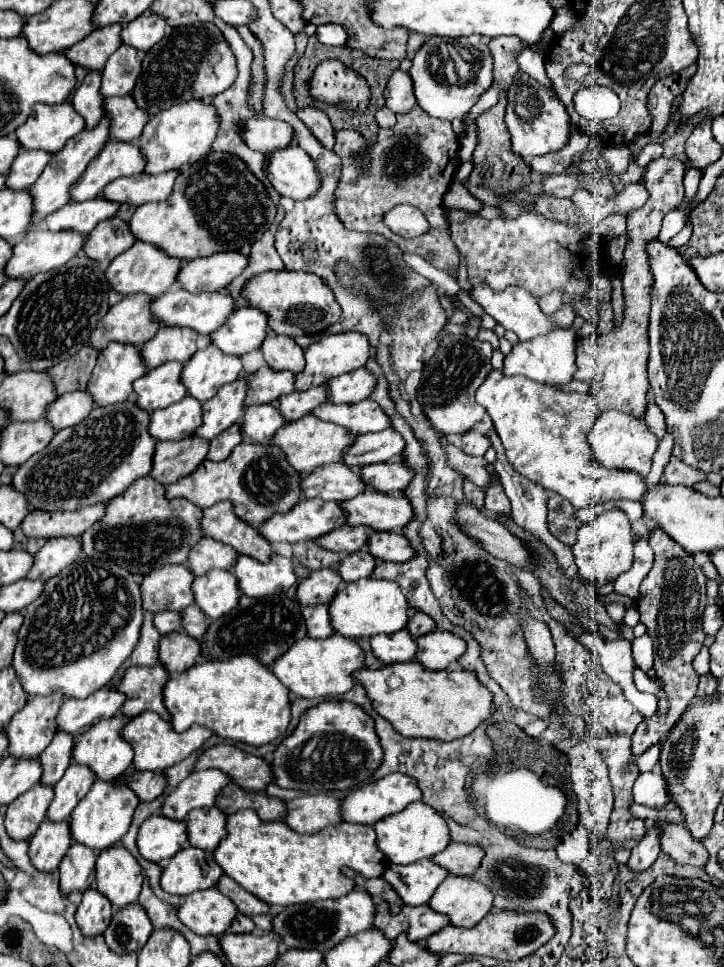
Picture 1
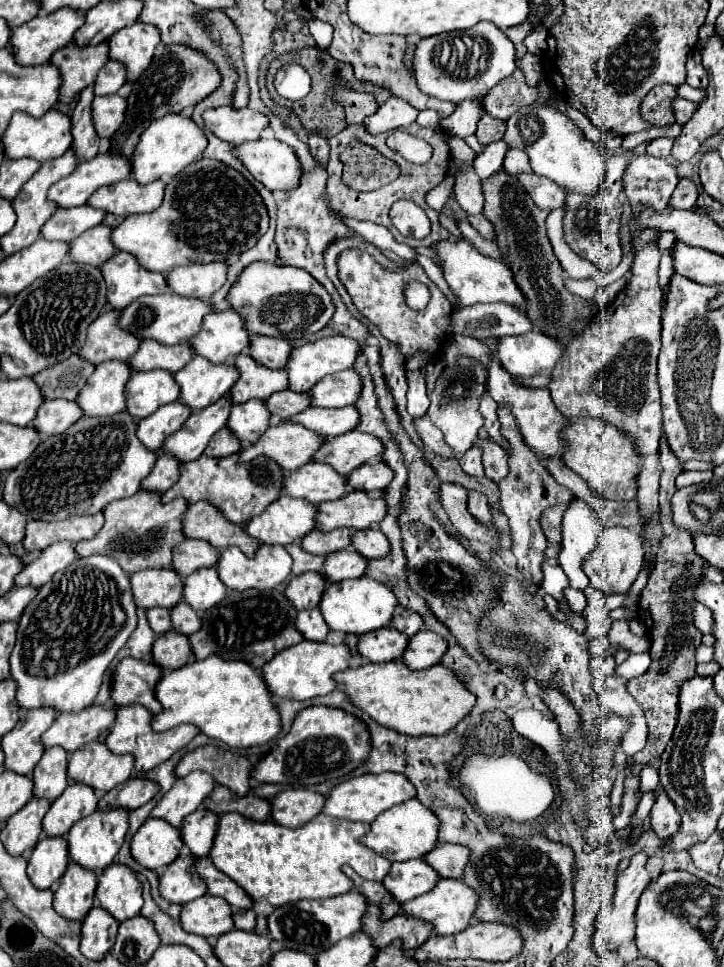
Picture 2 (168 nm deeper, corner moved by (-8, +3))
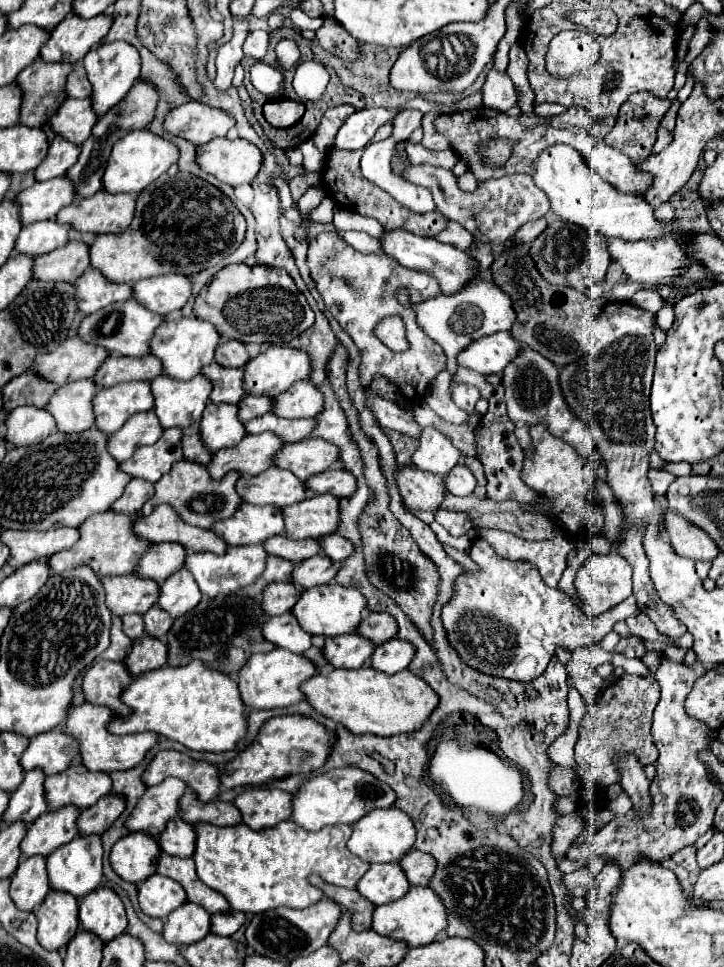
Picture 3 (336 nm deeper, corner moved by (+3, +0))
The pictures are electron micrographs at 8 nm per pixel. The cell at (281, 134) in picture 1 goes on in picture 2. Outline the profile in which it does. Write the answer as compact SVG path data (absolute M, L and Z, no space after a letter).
M226 105L226 107L206 109L202 119L208 131L212 131L218 139L232 145L256 141L260 137L260 131L268 127L268 119L262 113L252 111L248 107L234 109Z

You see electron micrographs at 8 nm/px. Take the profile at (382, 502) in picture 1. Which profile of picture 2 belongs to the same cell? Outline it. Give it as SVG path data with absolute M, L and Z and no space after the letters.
M352 491L336 501L320 503L316 511L318 511L316 513L318 531L332 531L340 527L370 529L384 517L386 503L382 497L372 499L364 491Z

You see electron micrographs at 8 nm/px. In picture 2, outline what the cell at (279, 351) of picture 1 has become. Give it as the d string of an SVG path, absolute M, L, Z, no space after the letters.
M252 335L250 337L250 357L268 369L284 369L284 363L288 355L292 353L292 347L288 341L282 339L272 339L272 337L260 337Z

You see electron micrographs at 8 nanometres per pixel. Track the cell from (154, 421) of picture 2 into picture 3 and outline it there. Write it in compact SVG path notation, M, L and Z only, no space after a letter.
M153 410L133 414L125 426L109 438L109 454L117 462L125 462L133 456L133 450L137 450L137 446L157 442L161 434L163 426L157 422L157 414L153 414Z

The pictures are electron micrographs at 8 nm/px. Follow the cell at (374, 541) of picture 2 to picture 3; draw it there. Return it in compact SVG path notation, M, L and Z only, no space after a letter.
M329 534L319 538L319 544L323 546L325 554L333 560L333 562L343 562L345 558L349 558L349 554L353 554L353 544L351 540L343 538L341 534Z

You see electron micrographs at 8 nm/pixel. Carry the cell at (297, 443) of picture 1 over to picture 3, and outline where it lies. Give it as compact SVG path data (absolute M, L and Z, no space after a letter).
M273 432L263 434L247 434L237 446L229 450L219 450L213 454L213 460L209 462L209 474L219 480L229 470L239 470L241 474L261 474L269 468L273 468L273 454L285 446L281 438Z

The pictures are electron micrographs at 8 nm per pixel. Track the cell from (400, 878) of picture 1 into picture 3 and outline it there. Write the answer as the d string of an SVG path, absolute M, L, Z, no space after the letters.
M373 864L359 880L357 890L375 906L389 904L409 892L409 880L399 864Z

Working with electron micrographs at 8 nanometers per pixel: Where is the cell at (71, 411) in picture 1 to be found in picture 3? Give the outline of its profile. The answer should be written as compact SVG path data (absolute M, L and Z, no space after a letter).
M37 406L15 408L9 414L9 422L5 426L5 440L15 446L37 444L57 430L57 422L53 422L53 416L45 408Z

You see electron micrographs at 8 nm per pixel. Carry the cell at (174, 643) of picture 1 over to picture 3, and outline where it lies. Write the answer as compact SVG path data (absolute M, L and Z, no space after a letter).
M145 634L135 640L125 664L133 676L141 676L149 670L163 668L167 664L167 646L163 640L149 638L149 634Z

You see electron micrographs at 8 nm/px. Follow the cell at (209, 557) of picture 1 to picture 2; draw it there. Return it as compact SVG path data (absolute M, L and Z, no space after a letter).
M184 539L172 551L172 569L182 577L188 577L192 571L200 567L210 567L214 563L216 549L200 539Z

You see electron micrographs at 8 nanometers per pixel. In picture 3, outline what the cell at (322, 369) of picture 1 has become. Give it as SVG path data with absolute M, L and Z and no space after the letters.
M273 346L245 364L245 390L255 396L275 398L293 382L309 380L313 366L311 354L299 348Z

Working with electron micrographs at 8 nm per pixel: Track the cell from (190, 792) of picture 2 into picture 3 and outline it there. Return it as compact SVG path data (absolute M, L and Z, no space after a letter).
M165 778L161 784L147 788L137 808L129 814L125 826L131 832L145 832L159 838L165 824L177 816L177 802L185 794L185 782L177 778Z

